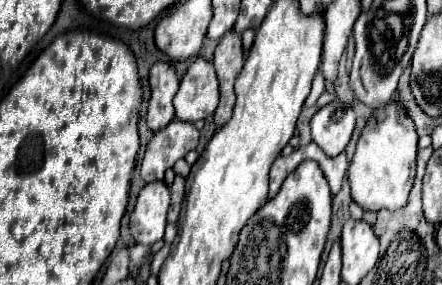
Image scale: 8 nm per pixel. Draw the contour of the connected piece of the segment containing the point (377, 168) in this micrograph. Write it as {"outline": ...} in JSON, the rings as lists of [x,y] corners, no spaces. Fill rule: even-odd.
{"outline":[[[394,98],[386,108],[372,112],[356,144],[354,158],[348,168],[348,180],[352,188],[352,200],[364,210],[378,212],[382,208],[398,210],[406,204],[414,172],[416,172],[416,144],[418,134],[414,122],[408,118],[406,108]]]}

